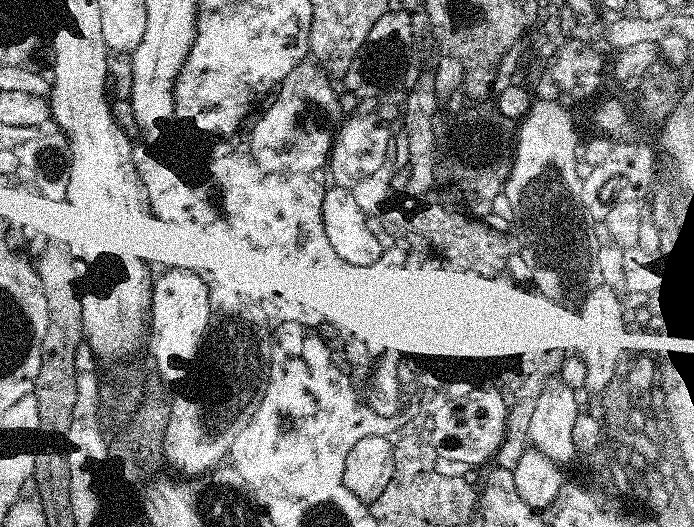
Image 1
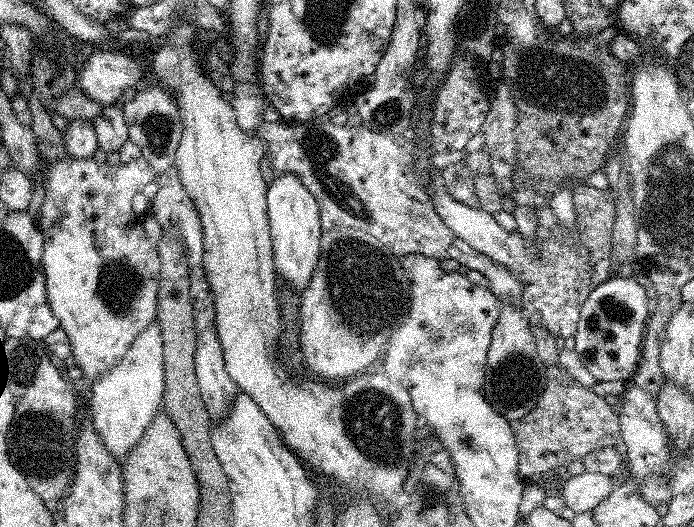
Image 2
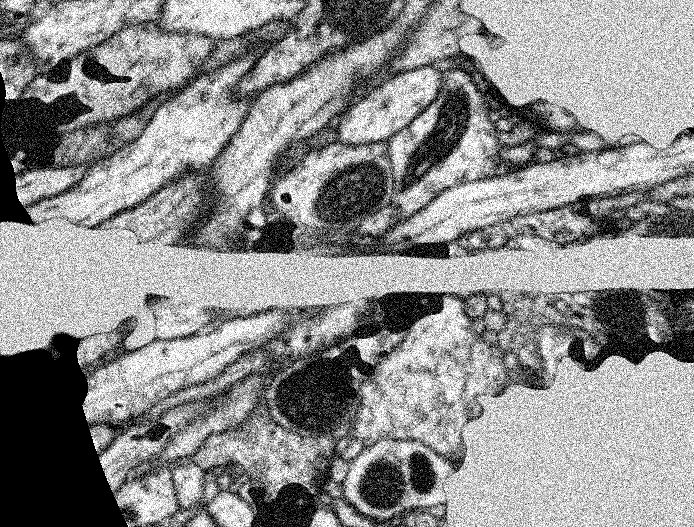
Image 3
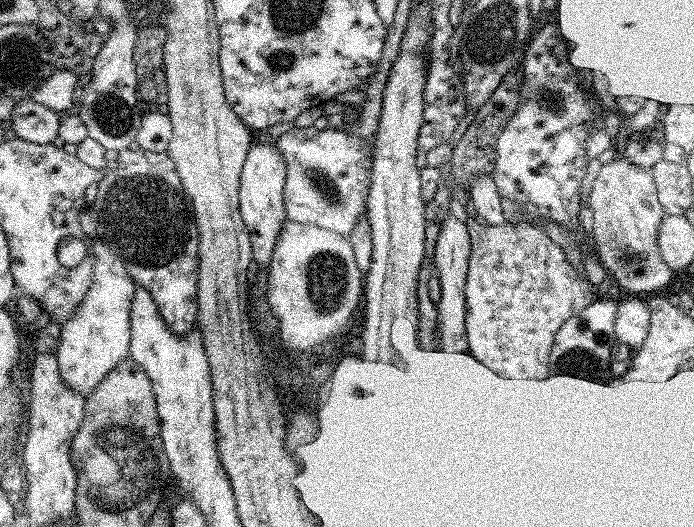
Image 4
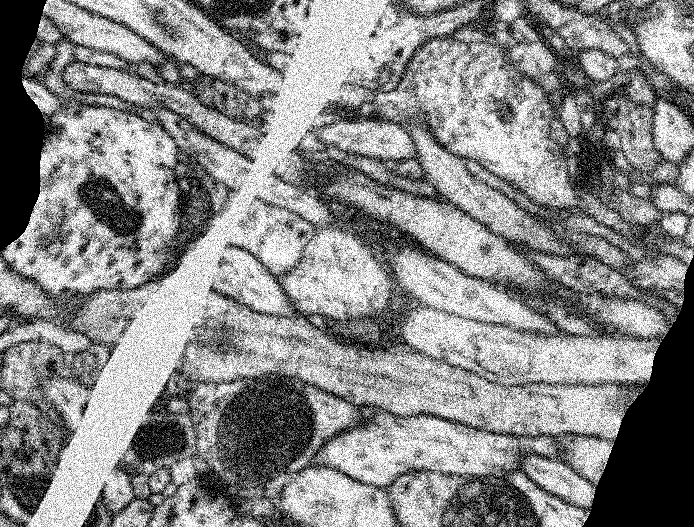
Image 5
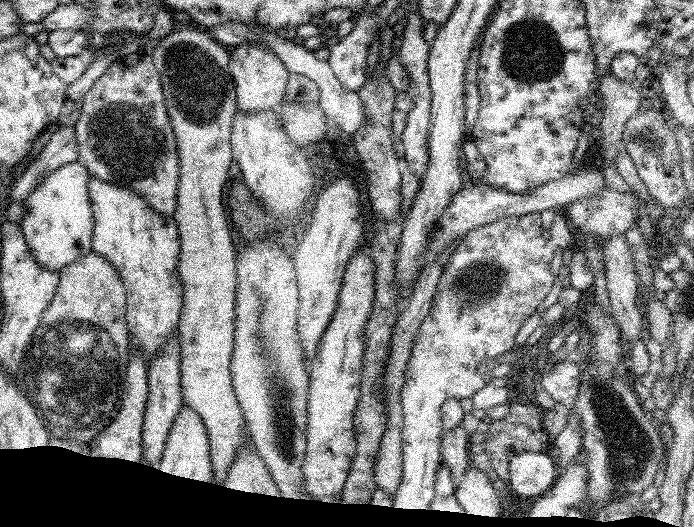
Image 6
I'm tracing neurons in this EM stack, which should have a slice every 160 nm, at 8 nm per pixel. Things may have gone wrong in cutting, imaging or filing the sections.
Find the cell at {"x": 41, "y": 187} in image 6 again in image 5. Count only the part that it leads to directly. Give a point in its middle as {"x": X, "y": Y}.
{"x": 354, "y": 516}

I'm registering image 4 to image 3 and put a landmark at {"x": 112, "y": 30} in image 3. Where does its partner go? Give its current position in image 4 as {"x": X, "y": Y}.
{"x": 69, "y": 471}

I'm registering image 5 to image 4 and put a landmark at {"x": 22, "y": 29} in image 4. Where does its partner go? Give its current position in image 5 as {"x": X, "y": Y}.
{"x": 15, "y": 482}

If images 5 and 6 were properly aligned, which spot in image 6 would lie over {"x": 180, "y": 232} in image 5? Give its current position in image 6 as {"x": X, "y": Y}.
{"x": 272, "y": 46}

